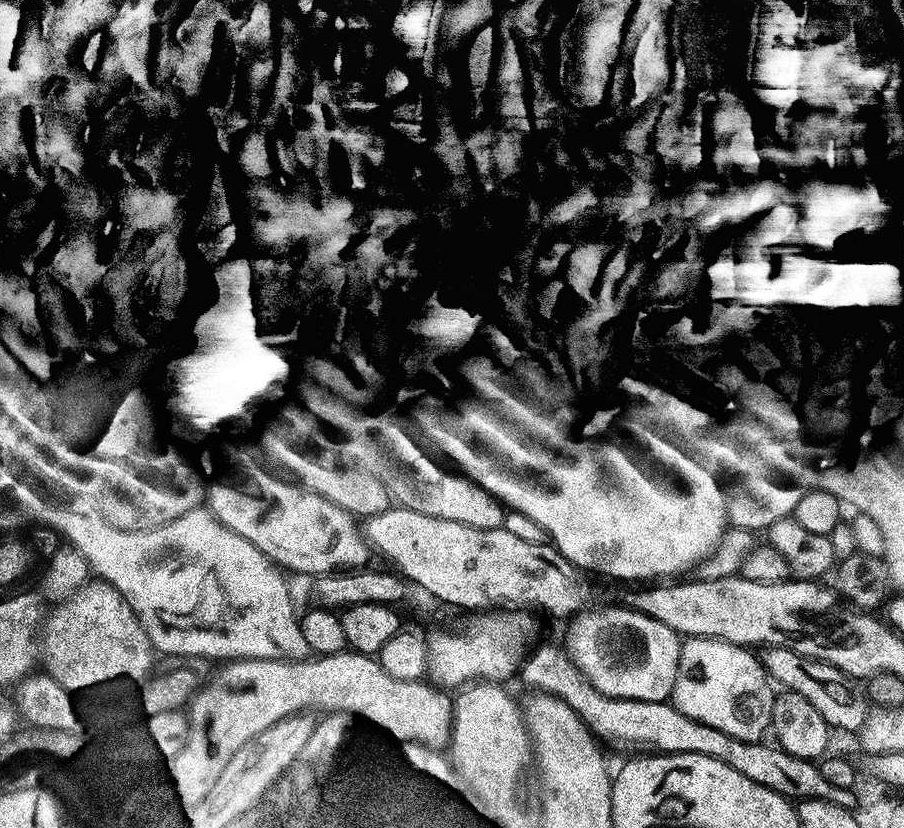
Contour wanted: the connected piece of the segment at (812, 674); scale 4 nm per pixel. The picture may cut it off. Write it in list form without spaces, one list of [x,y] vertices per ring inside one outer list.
[[[772,648],[772,656],[764,656],[762,663],[769,677],[781,689],[801,695],[806,702],[814,706],[815,710],[828,723],[829,729],[841,728],[844,732],[859,733],[865,718],[870,711],[869,701],[865,693],[858,689],[857,681],[833,664],[810,658],[806,654],[798,654],[789,648]]]

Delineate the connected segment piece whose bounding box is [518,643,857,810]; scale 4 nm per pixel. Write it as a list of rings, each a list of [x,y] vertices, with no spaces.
[[[539,644],[527,653],[518,672],[519,679],[524,679],[529,684],[529,689],[549,692],[551,696],[565,700],[584,719],[585,726],[592,731],[597,741],[605,745],[645,744],[648,747],[645,749],[657,750],[662,754],[706,754],[710,758],[726,762],[726,766],[738,770],[738,774],[746,774],[746,778],[758,782],[758,786],[766,786],[779,796],[787,796],[793,801],[822,799],[851,810],[857,807],[857,793],[853,789],[839,788],[826,782],[826,778],[822,778],[822,770],[811,759],[795,757],[772,742],[764,744],[765,742],[739,740],[730,734],[722,734],[722,730],[714,730],[714,726],[686,718],[686,714],[679,712],[671,702],[615,700],[604,696],[581,674],[561,645],[559,648],[556,644]]]

